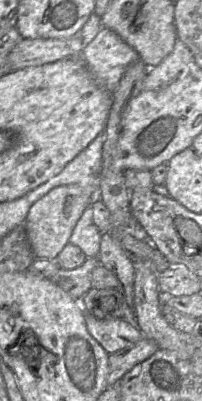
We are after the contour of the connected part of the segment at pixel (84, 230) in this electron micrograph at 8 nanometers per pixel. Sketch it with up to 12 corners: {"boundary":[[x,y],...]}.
{"boundary":[[90,205],[74,227],[69,243],[96,258],[102,234]]}

